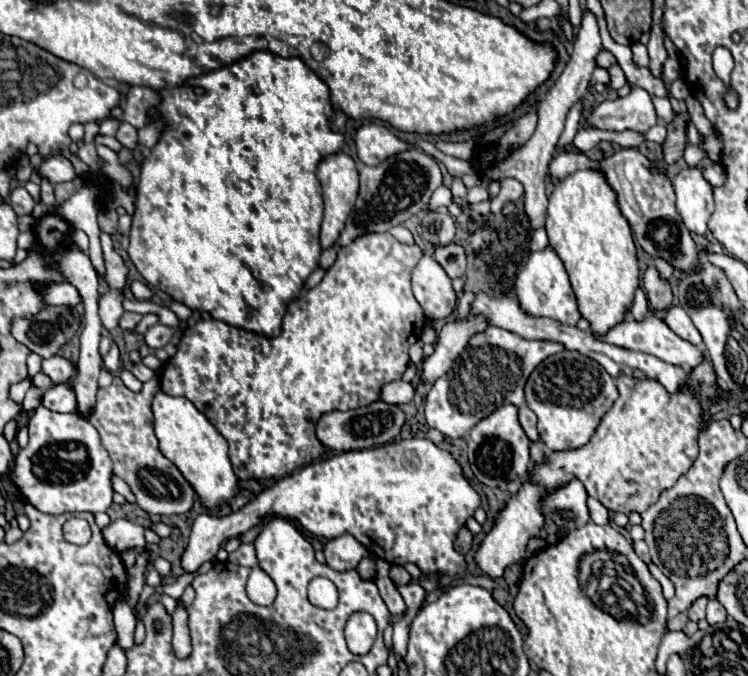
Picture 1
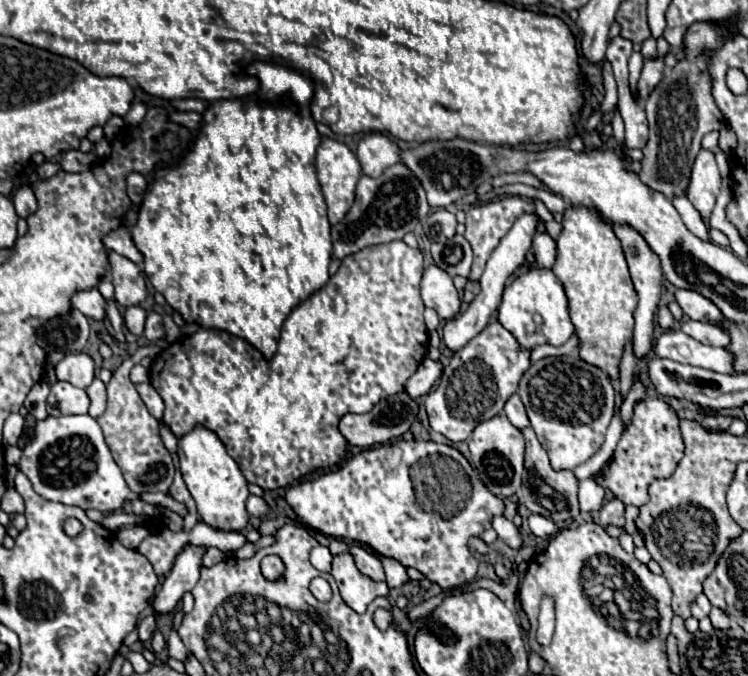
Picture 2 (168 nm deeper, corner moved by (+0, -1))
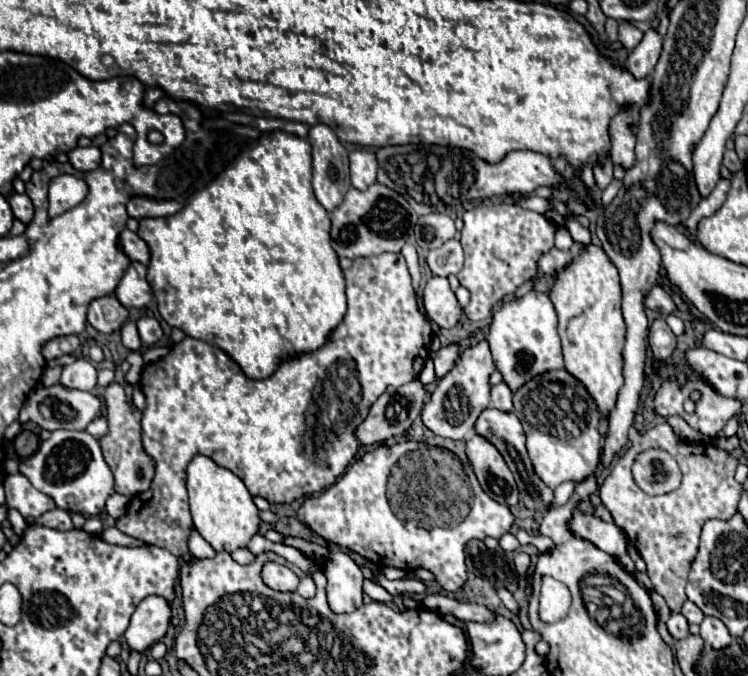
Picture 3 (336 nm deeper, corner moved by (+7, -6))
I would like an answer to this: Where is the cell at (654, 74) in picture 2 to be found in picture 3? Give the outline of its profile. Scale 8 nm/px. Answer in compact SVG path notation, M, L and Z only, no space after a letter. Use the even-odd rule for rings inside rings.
M649 27L643 33L641 43L629 53L625 65L627 69L637 77L637 79L645 79L653 73L653 67L657 65L657 59L661 55L661 45L663 45L663 37L659 35L657 29Z

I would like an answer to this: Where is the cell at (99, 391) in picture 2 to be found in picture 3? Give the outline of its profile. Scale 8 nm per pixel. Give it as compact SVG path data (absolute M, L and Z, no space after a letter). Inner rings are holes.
M95 419L89 427L87 427L87 431L89 431L89 435L93 435L95 439L101 439L103 435L107 435L107 431L109 431L109 427L107 427L107 419Z

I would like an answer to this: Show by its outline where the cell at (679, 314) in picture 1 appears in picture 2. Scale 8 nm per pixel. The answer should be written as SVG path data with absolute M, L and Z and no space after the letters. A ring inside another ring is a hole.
M682 320L680 322L680 330L684 334L692 336L694 340L698 340L702 344L710 344L710 346L726 346L730 342L728 334L722 332L714 324L704 324L704 322L694 322L694 320Z

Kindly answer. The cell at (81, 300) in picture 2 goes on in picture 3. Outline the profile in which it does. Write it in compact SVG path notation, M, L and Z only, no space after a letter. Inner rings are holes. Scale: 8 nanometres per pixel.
M107 295L107 297L91 301L87 321L99 333L113 333L113 331L121 329L121 325L127 321L127 317L129 317L129 309L123 307L115 295ZM109 309L111 309L111 313L115 313L113 317L109 317Z

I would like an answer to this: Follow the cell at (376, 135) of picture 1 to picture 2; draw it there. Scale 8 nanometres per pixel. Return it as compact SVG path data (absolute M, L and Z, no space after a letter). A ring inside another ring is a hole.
M370 132L358 142L356 158L366 176L380 176L388 166L400 160L398 144L380 132Z

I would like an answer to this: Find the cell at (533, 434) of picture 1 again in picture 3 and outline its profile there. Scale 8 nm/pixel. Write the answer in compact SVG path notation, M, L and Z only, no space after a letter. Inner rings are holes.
M497 383L491 387L491 405L501 409L501 411L511 411L513 405L511 405L511 397L513 393L509 391L509 387L505 383Z

